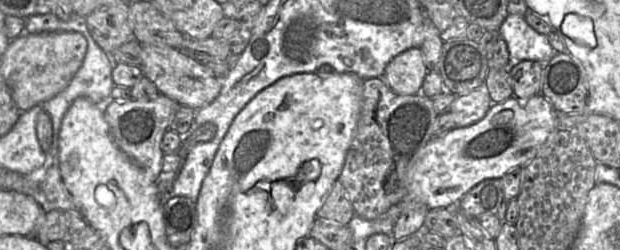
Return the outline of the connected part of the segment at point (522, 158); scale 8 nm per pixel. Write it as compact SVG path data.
M537 94L534 96L531 96L530 98L526 100L519 100L516 97L510 97L507 100L499 103L493 103L490 107L489 111L485 115L483 119L480 121L466 126L466 127L460 127L455 128L453 130L450 130L448 133L446 133L443 136L438 136L432 138L426 146L416 155L416 162L415 164L409 169L409 171L404 176L404 196L401 199L400 202L398 202L396 205L393 205L389 208L389 210L380 217L391 217L392 219L397 219L404 208L410 203L410 202L422 202L427 205L429 209L431 208L446 208L448 206L455 206L458 201L461 199L461 197L467 193L470 189L472 189L474 186L476 186L478 183L486 180L486 179L497 179L502 178L510 169L516 168L516 167L523 167L525 166L530 160L532 160L540 148L545 144L549 136L554 131L563 131L563 130L556 130L557 129L557 114L556 110L552 107L552 105L542 96L542 94Z

